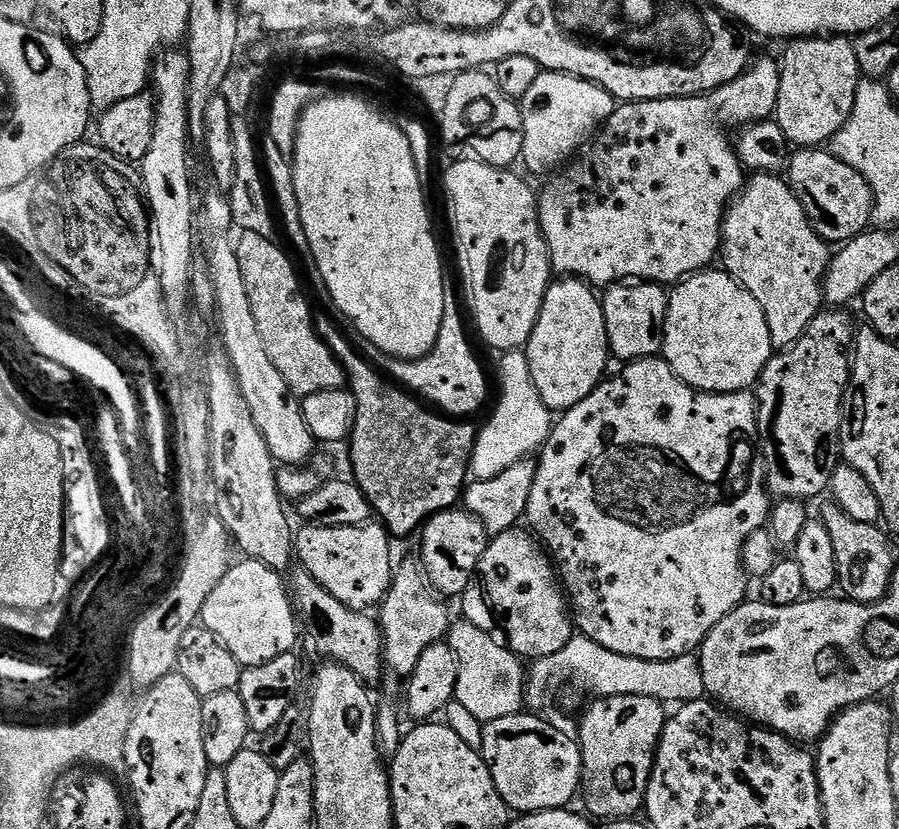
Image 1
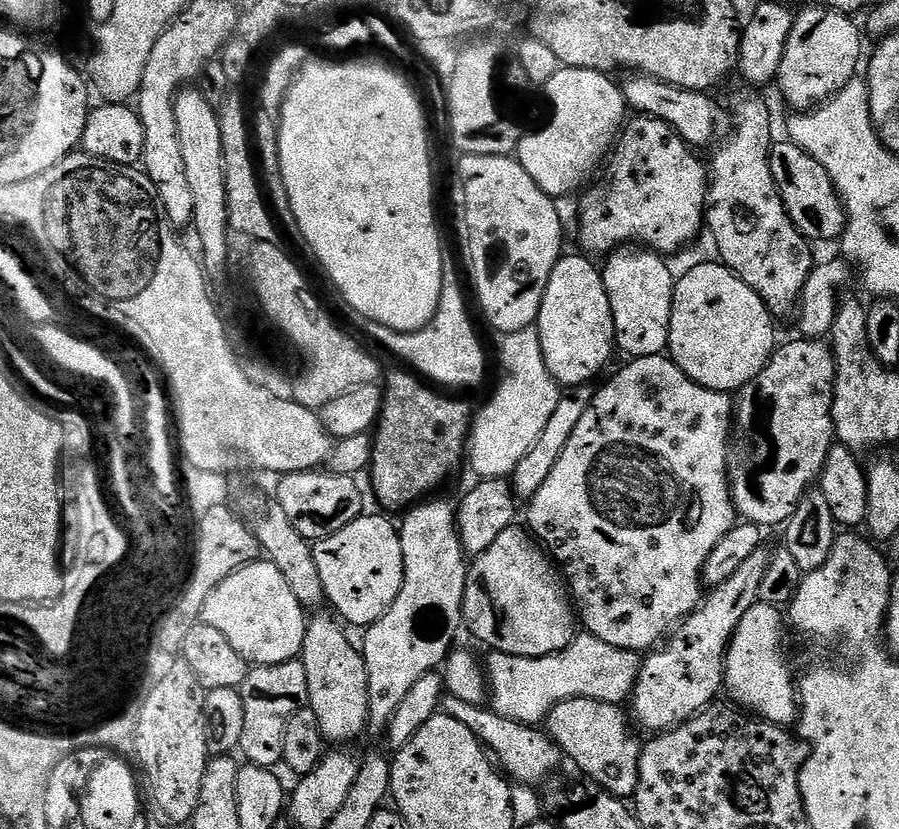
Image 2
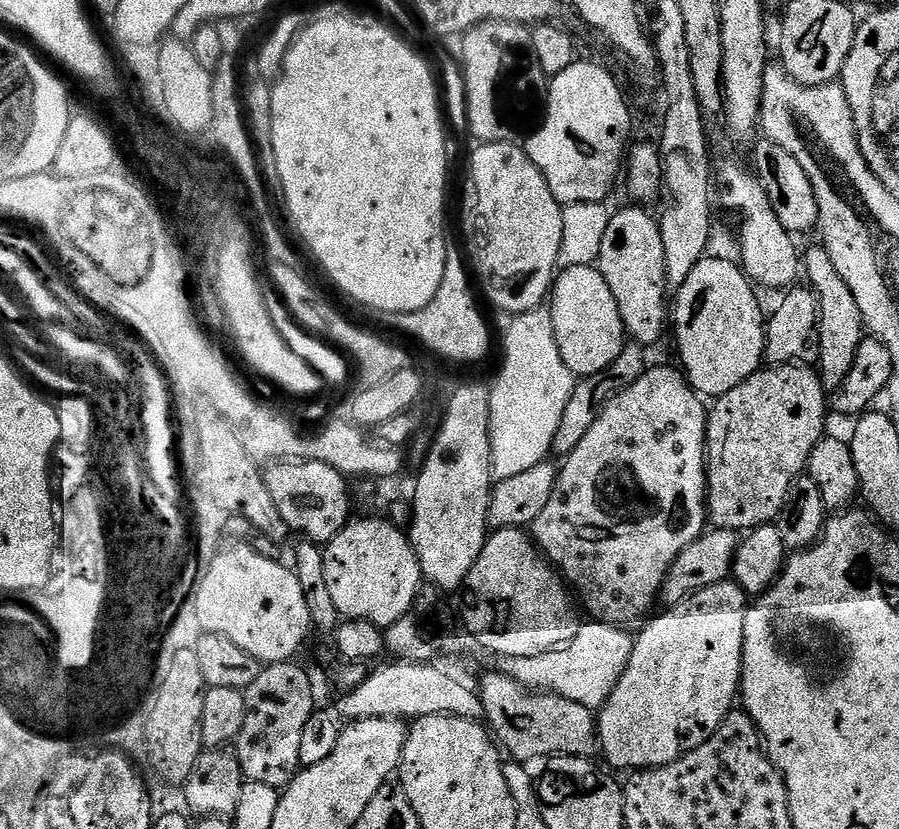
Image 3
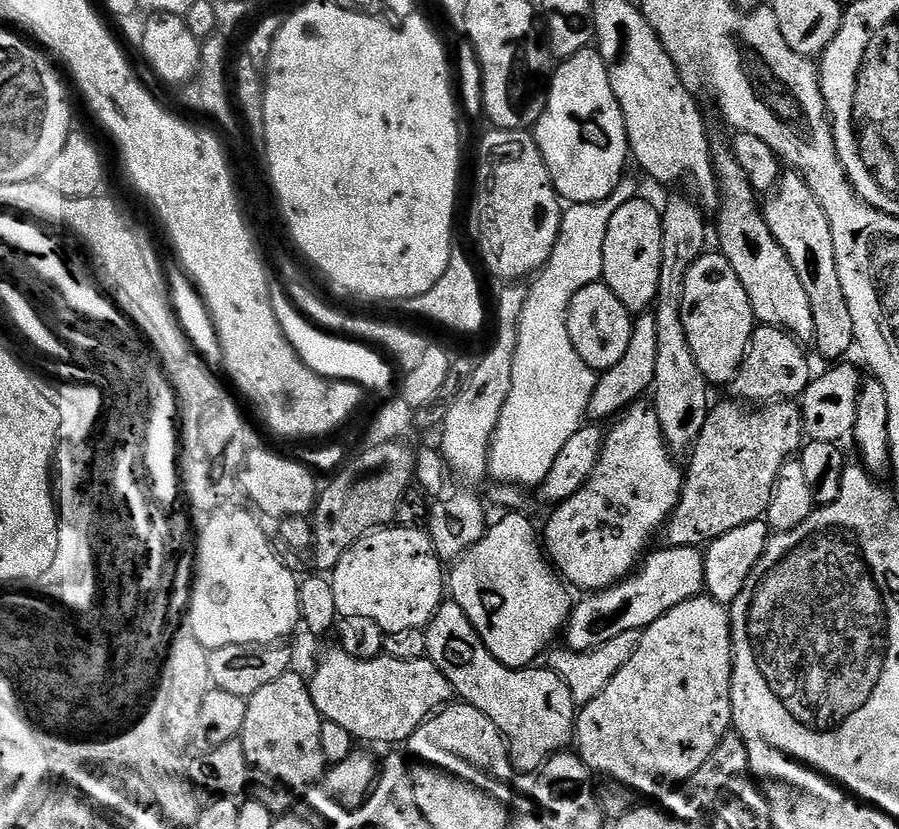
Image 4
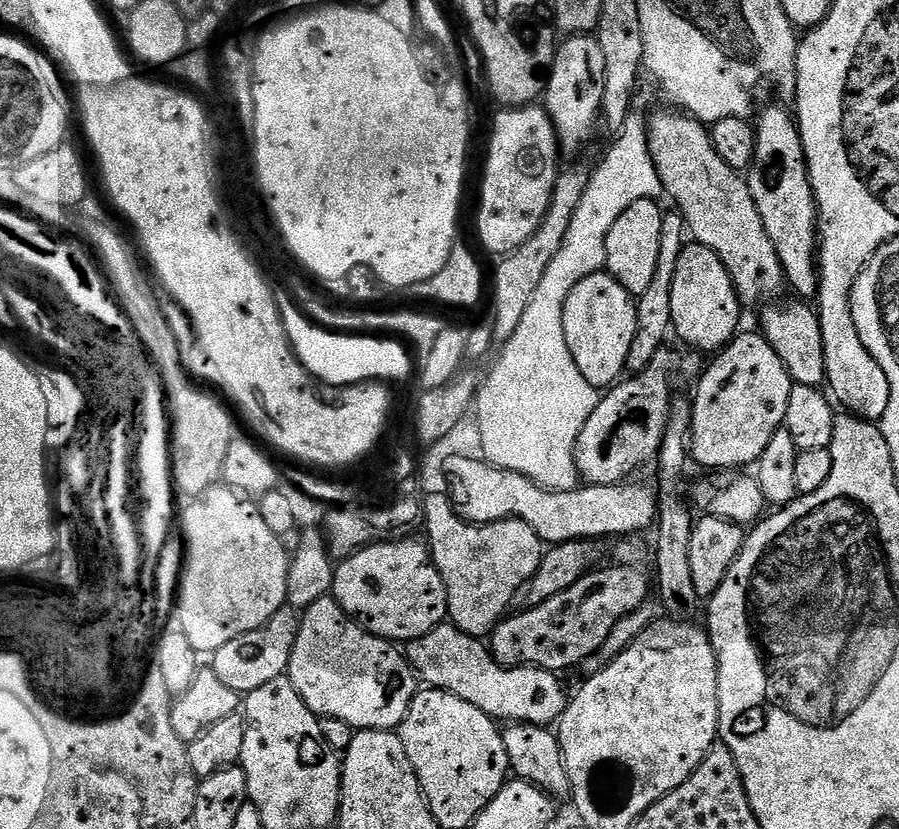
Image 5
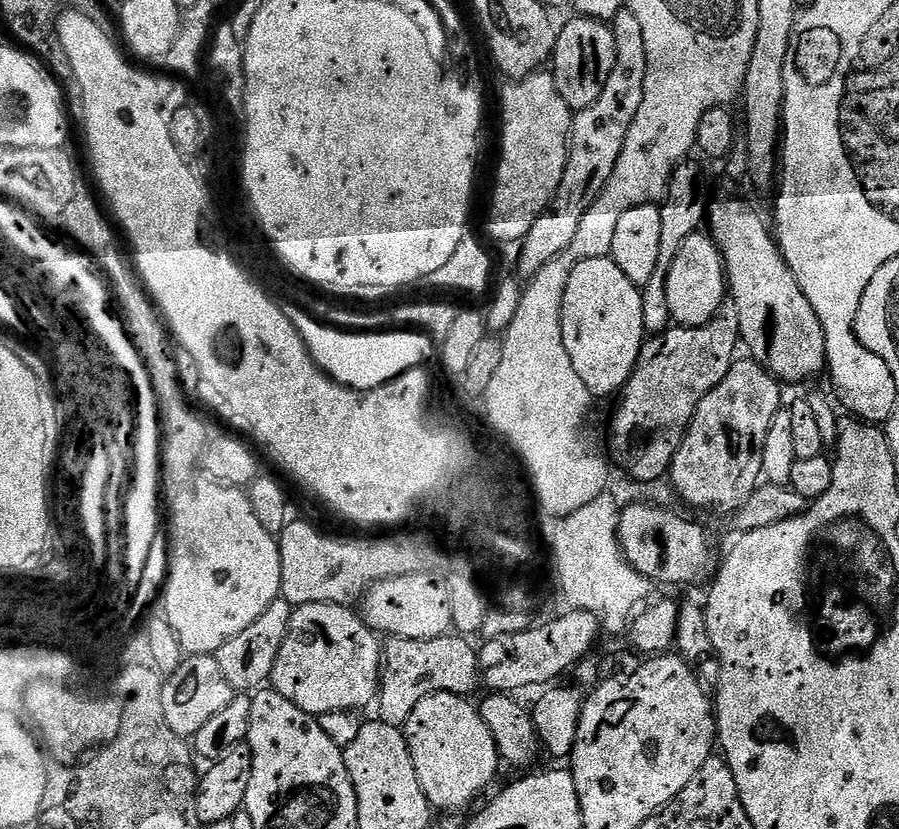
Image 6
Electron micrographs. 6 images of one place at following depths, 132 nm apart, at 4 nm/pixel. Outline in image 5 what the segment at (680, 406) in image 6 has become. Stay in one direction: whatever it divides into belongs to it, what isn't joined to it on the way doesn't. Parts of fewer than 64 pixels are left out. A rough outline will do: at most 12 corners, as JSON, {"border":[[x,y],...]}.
{"border":[[646,370],[597,399],[576,443],[585,485],[623,484],[659,457],[680,371]]}

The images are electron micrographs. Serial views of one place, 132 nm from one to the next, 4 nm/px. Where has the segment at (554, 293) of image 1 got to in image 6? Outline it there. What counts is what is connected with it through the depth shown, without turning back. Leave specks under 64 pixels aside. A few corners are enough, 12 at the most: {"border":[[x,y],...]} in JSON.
{"border":[[611,256],[574,270],[562,342],[593,398],[615,397],[646,333]]}

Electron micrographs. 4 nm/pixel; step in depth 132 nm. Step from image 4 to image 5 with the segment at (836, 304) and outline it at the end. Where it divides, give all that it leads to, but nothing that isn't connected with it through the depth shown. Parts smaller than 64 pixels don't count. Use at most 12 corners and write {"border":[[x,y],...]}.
{"border":[[754,120],[746,173],[787,287],[820,286],[818,217],[800,125]]}

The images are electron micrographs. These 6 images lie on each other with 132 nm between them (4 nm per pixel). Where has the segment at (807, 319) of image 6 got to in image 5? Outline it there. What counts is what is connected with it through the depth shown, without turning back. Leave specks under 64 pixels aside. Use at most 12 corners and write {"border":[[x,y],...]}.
{"border":[[646,120],[650,158],[691,239],[741,305],[783,297],[747,179],[705,125]]}

